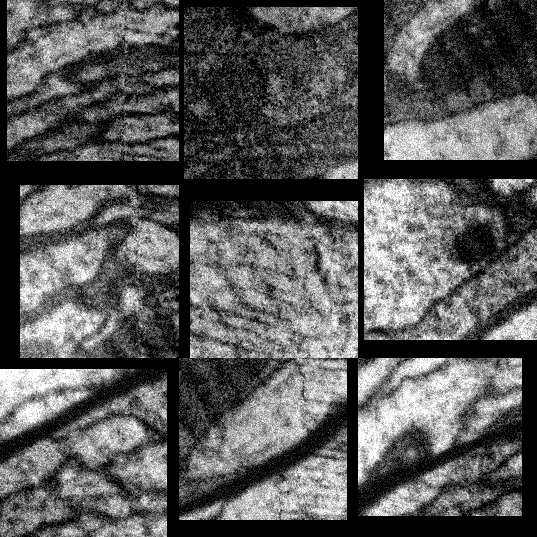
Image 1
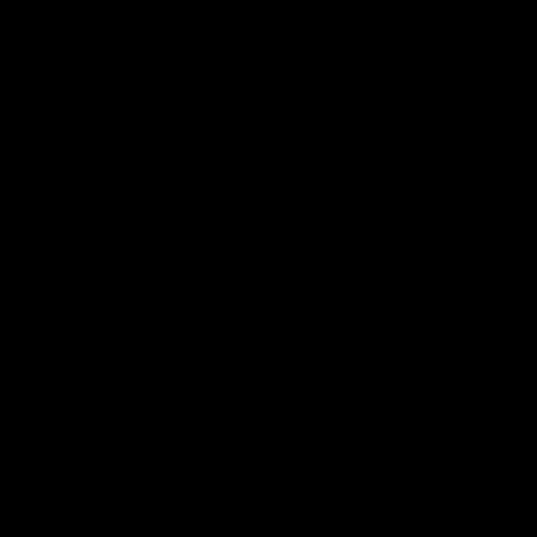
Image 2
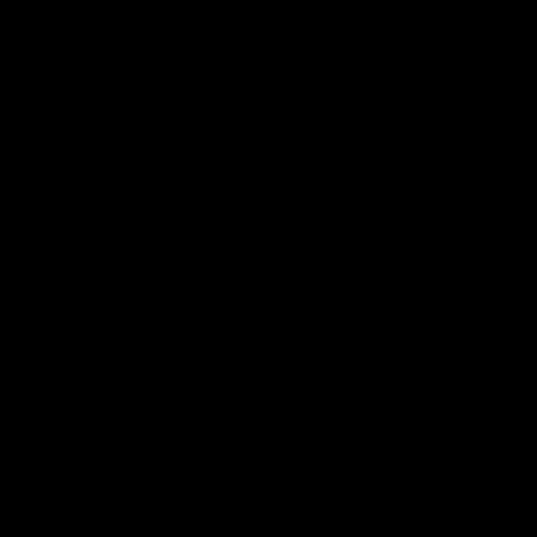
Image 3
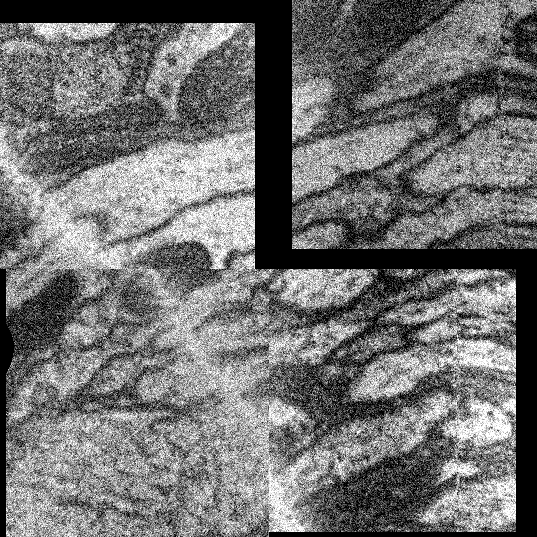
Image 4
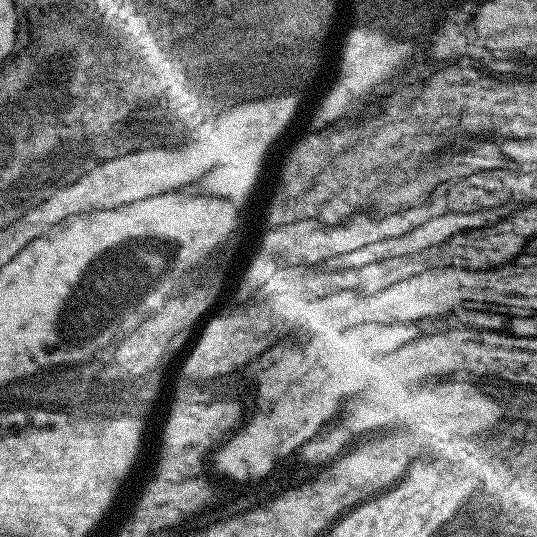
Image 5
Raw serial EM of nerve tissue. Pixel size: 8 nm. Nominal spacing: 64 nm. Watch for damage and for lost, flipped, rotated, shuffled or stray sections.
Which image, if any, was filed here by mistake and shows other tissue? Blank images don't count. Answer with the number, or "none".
none

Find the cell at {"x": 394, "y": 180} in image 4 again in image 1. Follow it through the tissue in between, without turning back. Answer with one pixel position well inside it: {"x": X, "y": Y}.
{"x": 159, "y": 397}

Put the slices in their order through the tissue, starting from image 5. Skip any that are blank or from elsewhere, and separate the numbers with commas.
5, 1, 4

